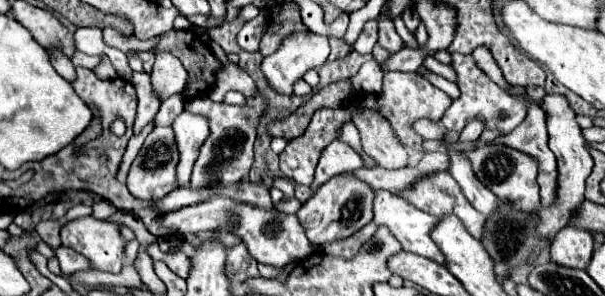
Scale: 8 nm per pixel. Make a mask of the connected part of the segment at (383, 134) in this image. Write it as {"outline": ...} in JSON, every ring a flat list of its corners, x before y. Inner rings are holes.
{"outline":[[359,108,353,110,353,122,361,134,363,150,373,156,381,168,397,170,409,166,407,148,397,142,393,128,385,118,381,118,381,114]]}

